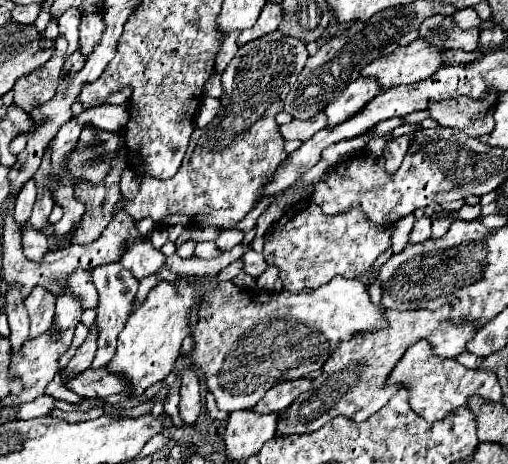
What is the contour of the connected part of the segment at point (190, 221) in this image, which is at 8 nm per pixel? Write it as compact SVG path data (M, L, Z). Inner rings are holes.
M275 31L271 35L263 35L263 39L255 39L243 47L239 47L237 55L231 59L227 69L223 71L223 95L221 95L221 111L219 115L201 131L203 133L193 151L183 159L183 165L179 167L179 173L171 179L159 181L153 177L141 179L141 189L133 201L121 199L113 207L113 215L119 213L119 209L127 211L133 221L141 221L143 217L155 219L155 223L167 225L181 223L185 227L235 227L259 201L263 187L271 181L275 169L289 157L289 153L283 149L285 139L279 133L279 125L275 121L275 115L283 111L285 95L289 93L291 85L297 81L297 75L305 67L307 61L307 49L301 39L283 35L281 31Z

